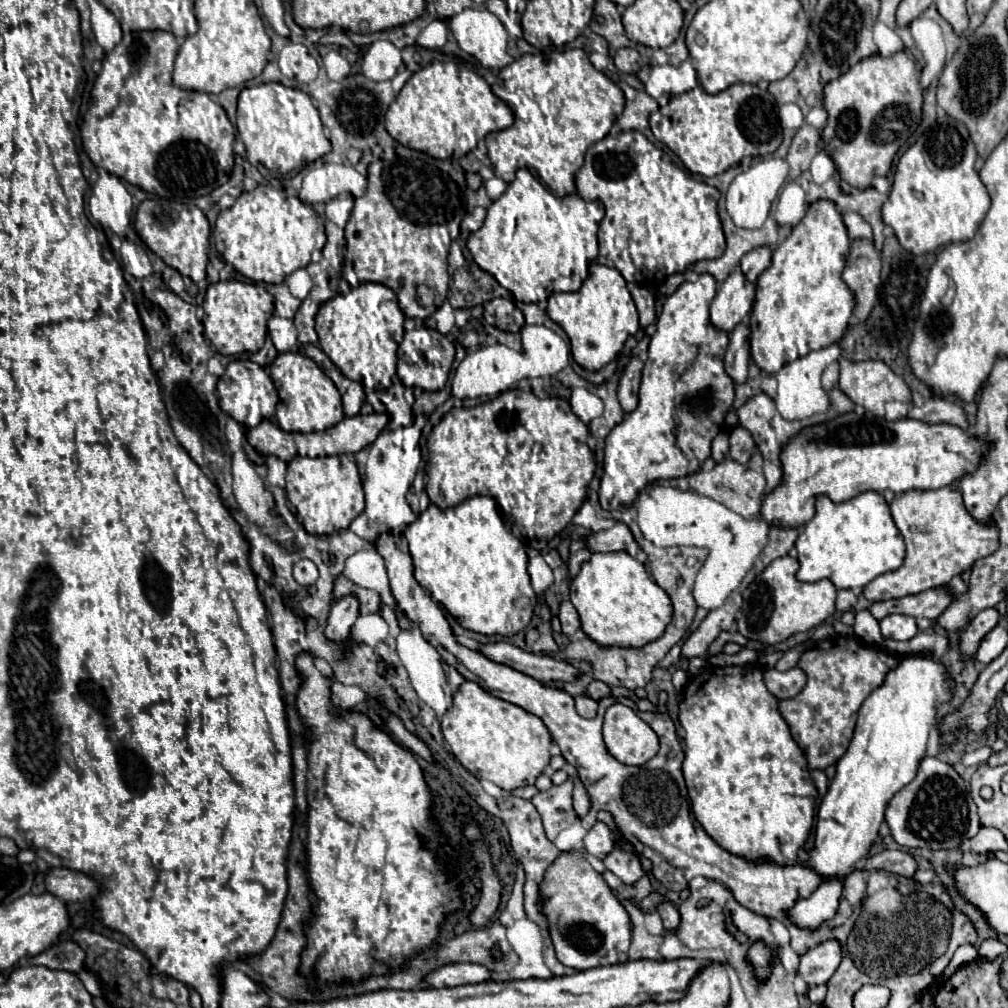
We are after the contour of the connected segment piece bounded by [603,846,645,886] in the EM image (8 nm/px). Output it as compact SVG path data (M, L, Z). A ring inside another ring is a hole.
M615 846L615 850L603 860L603 864L609 872L613 872L617 878L621 878L629 886L637 884L639 878L645 874L637 856L631 854L631 852L621 850L619 846Z

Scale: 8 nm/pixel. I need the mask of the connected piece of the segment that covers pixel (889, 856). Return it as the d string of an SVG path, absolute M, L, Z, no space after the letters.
M885 850L875 856L869 856L865 862L865 868L867 870L887 870L887 872L901 874L901 876L913 876L917 872L919 864L909 852Z

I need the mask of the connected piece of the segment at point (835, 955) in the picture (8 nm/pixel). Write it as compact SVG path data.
M825 940L801 956L799 974L805 978L805 982L809 986L823 984L833 976L841 958L843 958L843 950L841 950L839 942Z

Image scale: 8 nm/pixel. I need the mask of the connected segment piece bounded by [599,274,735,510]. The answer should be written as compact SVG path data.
M701 274L695 282L683 282L663 304L663 312L657 318L657 332L651 336L649 342L649 358L643 366L643 378L641 378L641 388L639 388L639 404L637 408L625 416L625 420L621 424L617 424L611 434L607 436L605 442L605 478L601 478L601 488L599 488L599 502L605 510L617 510L619 506L629 506L635 500L635 494L639 494L639 490L645 490L651 482L655 480L671 480L671 478L683 478L687 474L695 474L695 470L701 470L703 462L711 456L711 440L721 432L721 424L725 422L725 414L731 410L733 406L733 380L725 374L723 368L723 356L727 350L727 334L721 330L715 330L709 322L709 304L713 300L717 292L717 282L715 278L711 278L711 274Z

